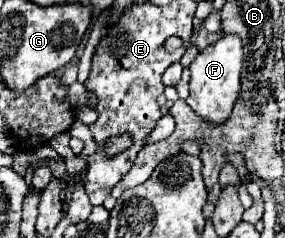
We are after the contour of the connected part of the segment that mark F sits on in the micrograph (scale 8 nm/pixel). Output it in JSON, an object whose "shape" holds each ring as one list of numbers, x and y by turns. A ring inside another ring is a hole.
{"shape":[[223,34,215,44,201,50,191,62,191,82,189,82,189,98,187,104,209,122,223,122,233,110,241,88,241,66,243,66,243,42,237,34]]}

